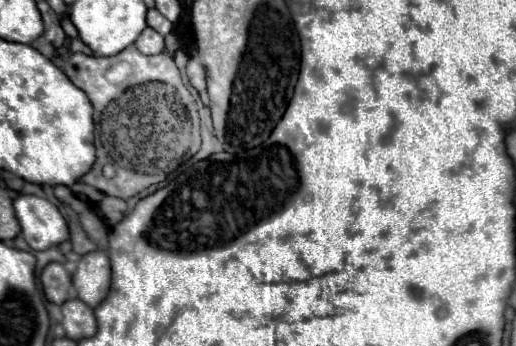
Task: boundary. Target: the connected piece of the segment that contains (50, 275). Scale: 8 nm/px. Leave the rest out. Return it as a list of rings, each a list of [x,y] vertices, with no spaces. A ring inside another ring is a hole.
[[[57,262],[47,264],[41,272],[41,286],[43,286],[43,292],[49,302],[63,304],[69,298],[67,290],[71,286],[71,276],[69,276],[65,264],[57,264]]]

